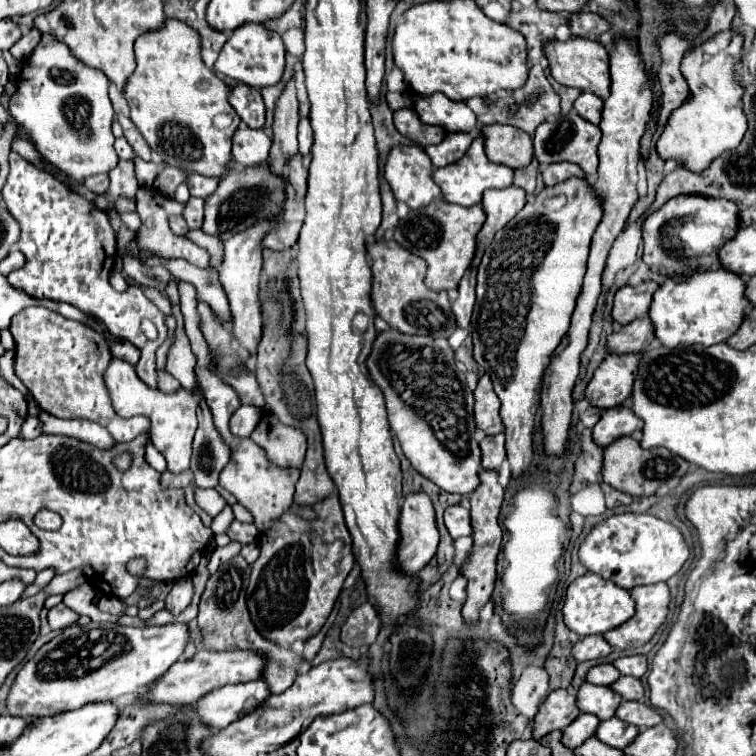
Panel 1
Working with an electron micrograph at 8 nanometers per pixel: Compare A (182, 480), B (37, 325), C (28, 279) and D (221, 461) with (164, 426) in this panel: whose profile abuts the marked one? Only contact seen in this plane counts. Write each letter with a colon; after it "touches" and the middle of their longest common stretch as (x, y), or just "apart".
A: touches (178, 472)
B: touches (112, 404)
C: touches (142, 380)
D: touches (194, 432)

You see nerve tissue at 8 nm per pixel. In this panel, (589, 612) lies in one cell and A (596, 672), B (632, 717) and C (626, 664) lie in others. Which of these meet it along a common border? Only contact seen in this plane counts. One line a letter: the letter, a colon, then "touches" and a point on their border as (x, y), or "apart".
A: apart
B: apart
C: apart

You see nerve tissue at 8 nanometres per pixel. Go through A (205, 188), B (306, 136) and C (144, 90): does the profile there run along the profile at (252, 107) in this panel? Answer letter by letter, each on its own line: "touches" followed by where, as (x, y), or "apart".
A: apart
B: apart
C: touches (232, 106)

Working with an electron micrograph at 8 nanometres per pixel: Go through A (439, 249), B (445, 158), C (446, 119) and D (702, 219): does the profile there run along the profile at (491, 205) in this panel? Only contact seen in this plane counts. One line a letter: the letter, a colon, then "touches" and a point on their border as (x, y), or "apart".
A: touches (480, 228)
B: apart
C: apart
D: apart

